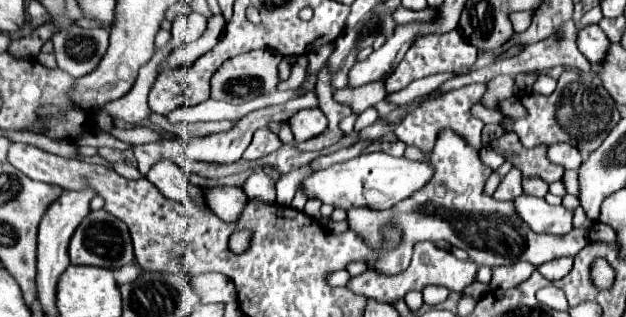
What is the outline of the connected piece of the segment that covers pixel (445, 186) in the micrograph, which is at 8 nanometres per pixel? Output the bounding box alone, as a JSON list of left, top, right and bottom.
[348,131,586,275]

